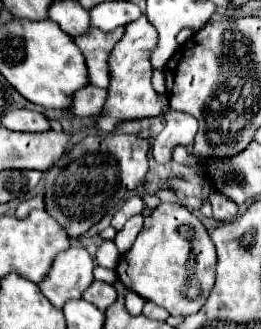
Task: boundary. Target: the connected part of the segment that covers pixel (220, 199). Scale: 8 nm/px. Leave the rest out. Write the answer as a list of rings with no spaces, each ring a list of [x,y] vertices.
[[[209,188],[209,202],[213,206],[213,218],[215,220],[227,222],[227,220],[233,220],[237,216],[237,204],[231,198],[223,196],[215,188]]]

